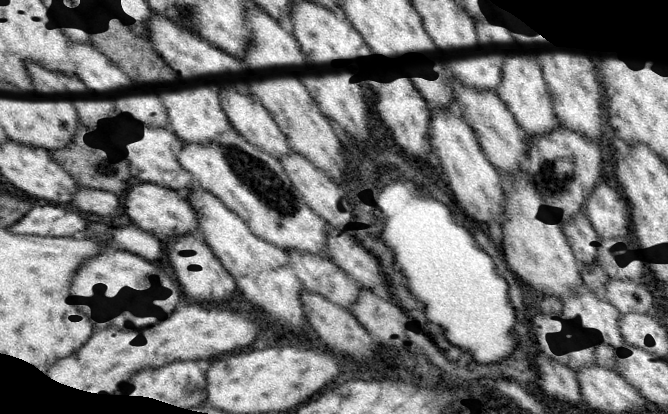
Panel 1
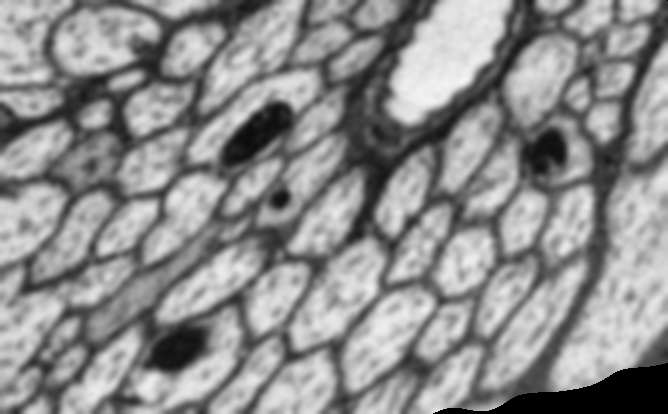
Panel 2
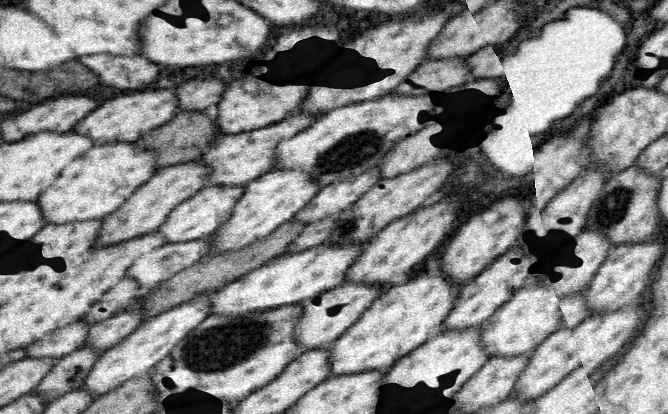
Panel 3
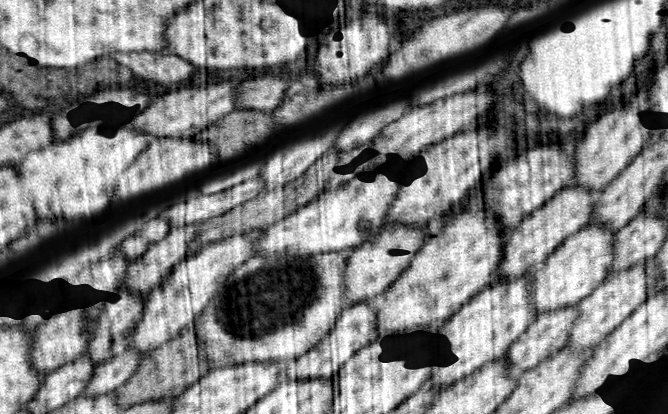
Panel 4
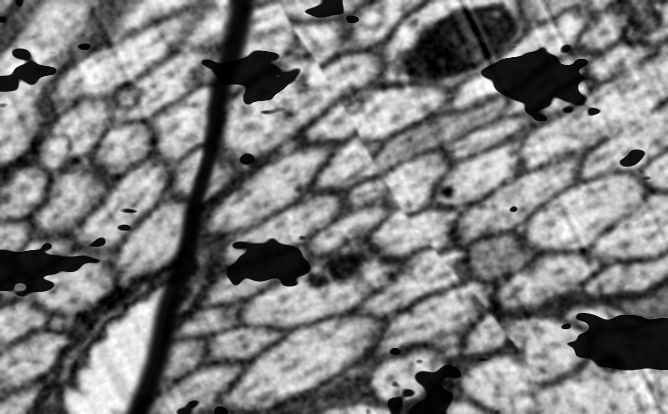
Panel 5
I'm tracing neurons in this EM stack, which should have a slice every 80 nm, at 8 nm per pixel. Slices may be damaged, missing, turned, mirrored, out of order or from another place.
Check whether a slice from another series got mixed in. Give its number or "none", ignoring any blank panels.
none

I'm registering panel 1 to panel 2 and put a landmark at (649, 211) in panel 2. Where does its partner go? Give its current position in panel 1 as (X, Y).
(661, 120)

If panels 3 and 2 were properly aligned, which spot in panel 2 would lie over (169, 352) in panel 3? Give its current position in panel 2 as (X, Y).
(137, 361)

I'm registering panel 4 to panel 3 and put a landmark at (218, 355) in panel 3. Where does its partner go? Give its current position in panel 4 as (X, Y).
(250, 317)

